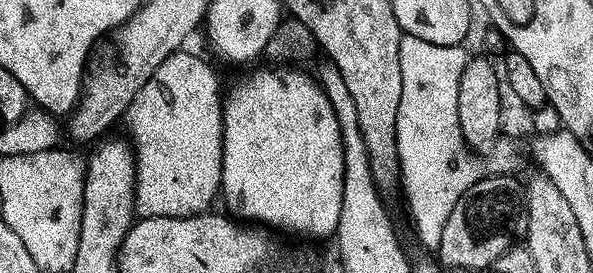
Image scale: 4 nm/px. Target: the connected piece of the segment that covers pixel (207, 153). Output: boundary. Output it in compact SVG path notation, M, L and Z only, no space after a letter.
M187 49L174 51L167 59L157 66L152 76L145 81L145 85L133 97L125 114L127 131L131 134L130 146L135 152L135 209L143 217L189 217L190 215L202 215L207 207L220 194L221 188L221 157L223 156L223 99L221 91L219 95L219 81L211 72L210 67L195 55L190 55Z

